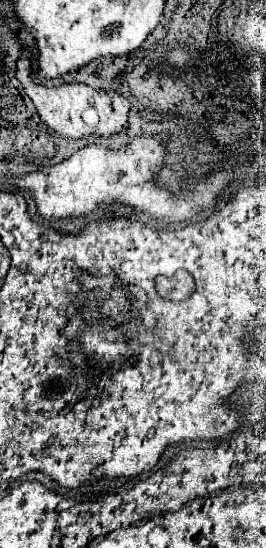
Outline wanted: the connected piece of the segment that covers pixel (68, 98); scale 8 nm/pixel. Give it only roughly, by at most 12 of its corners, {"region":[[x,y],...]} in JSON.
{"region":[[22,50],[16,76],[42,122],[60,136],[112,136],[130,102],[118,90],[32,80]]}

